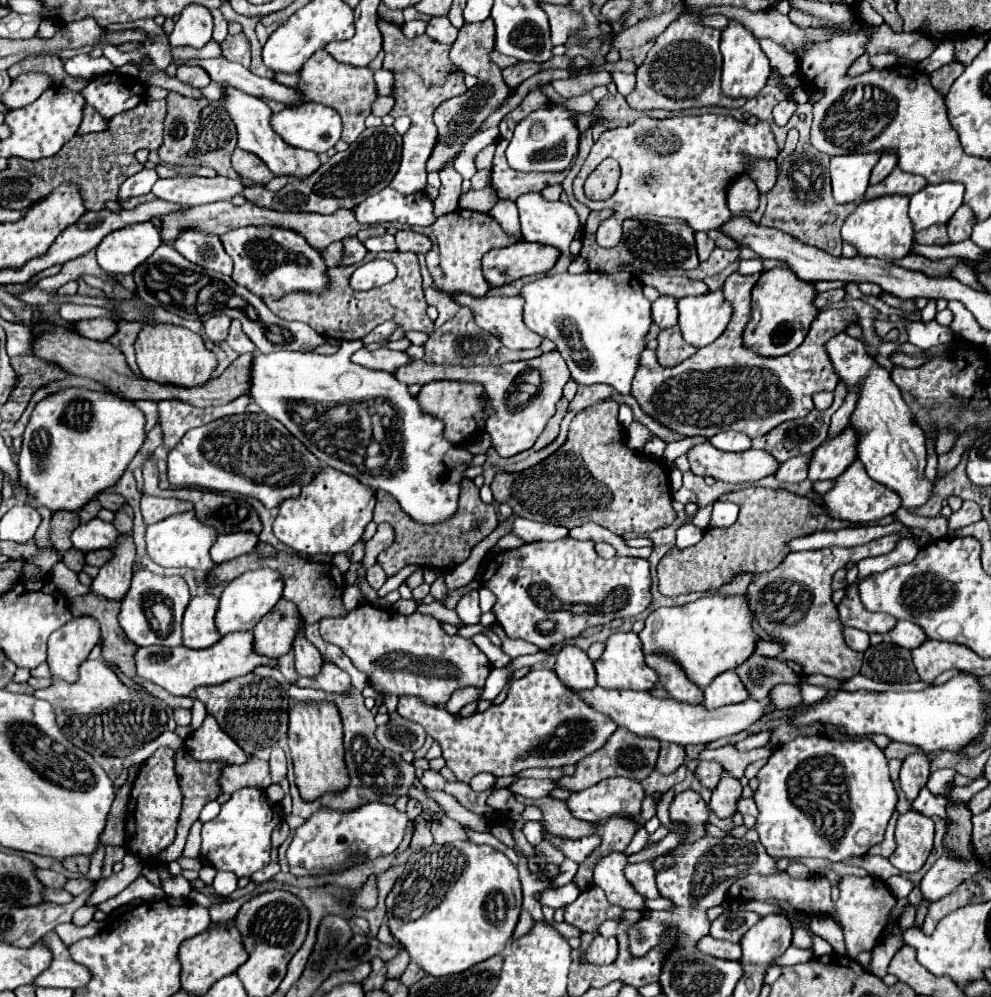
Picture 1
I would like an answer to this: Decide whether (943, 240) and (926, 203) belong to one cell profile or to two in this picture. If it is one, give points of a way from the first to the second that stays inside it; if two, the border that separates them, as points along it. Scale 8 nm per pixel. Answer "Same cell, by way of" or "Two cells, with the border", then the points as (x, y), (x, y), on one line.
Two cells, with the border (915, 231), (923, 231), (924, 229), (934, 227), (934, 225), (947, 223)

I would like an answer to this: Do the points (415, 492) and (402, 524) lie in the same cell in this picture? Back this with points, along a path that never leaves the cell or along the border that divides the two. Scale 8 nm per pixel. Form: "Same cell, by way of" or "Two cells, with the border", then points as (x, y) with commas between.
Two cells, with the border (375, 491), (384, 490), (391, 494), (399, 503), (400, 509), (406, 512), (407, 516), (410, 516), (417, 524), (432, 526), (442, 524), (447, 520)

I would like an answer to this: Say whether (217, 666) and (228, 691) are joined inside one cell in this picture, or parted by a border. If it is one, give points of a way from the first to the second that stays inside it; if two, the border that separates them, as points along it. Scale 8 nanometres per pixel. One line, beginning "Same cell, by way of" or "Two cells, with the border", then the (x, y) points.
Two cells, with the border (193, 696), (193, 693), (197, 688), (223, 684), (223, 682), (228, 682), (229, 680), (234, 680), (235, 678), (240, 678), (241, 676), (253, 673)

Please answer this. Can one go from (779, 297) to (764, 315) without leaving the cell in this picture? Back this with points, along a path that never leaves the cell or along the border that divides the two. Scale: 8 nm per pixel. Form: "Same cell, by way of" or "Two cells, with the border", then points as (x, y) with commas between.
Same cell, by way of (774, 306)

